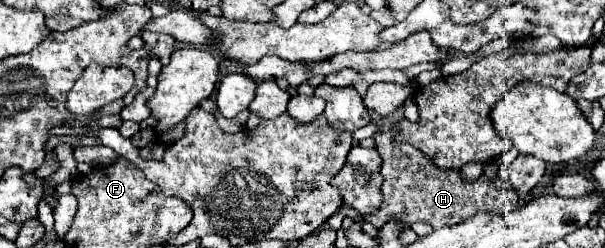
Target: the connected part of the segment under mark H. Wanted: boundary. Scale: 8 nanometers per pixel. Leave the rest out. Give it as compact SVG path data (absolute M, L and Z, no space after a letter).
M374 118L374 122L380 126L380 132L374 136L374 140L376 140L376 150L382 156L384 202L374 214L364 218L372 222L376 228L382 228L390 216L400 218L402 224L408 228L414 222L428 222L434 228L442 228L442 226L458 224L478 212L506 214L516 208L518 194L510 186L508 180L500 176L492 180L486 174L482 174L478 180L472 180L472 182L462 180L460 170L442 170L434 166L434 162L430 162L430 158L426 158L426 154L422 154L414 146L398 148L398 144L394 144L394 132L392 132L394 124L388 118L384 120Z

